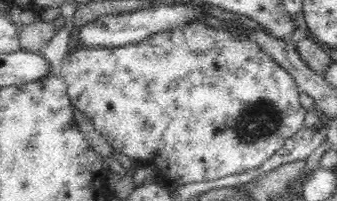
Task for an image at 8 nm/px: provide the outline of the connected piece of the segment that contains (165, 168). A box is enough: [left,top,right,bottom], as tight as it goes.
[59,23,308,185]

